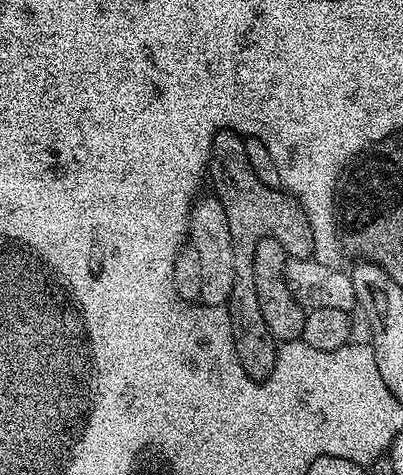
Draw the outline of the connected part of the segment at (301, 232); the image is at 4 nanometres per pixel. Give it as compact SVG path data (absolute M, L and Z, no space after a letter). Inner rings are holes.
M219 131L212 138L206 175L210 183L212 179L211 190L217 201L222 209L226 209L226 221L230 221L234 289L230 289L226 310L232 326L234 349L238 353L242 369L246 369L251 379L268 379L276 364L278 343L262 325L252 327L252 315L254 319L258 311L252 272L254 249L258 241L271 237L284 244L289 256L306 259L314 253L314 233L310 233L310 221L306 221L306 213L299 203L283 190L267 187L258 177L258 173L250 169L250 157L246 157L244 139L237 132Z

